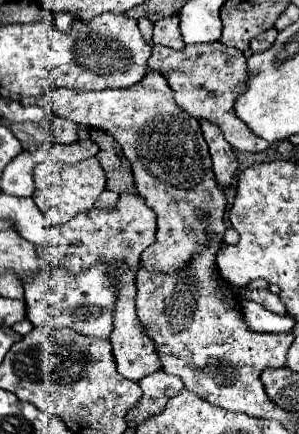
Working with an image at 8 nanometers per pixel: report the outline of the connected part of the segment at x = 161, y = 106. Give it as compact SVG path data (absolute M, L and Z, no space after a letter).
M147 72L147 76L137 82L137 86L117 88L117 90L71 90L71 88L57 88L49 90L39 98L33 98L33 106L49 106L57 116L73 120L81 126L93 126L97 130L109 132L125 152L125 158L131 162L135 188L147 200L147 206L157 214L157 240L151 244L141 256L141 268L157 274L169 274L185 270L191 260L201 254L201 250L209 248L207 238L217 236L223 240L225 236L225 192L217 184L215 174L211 170L211 156L207 150L207 142L203 140L203 132L199 122L183 112L175 100L173 90L169 88L167 80L161 74Z

